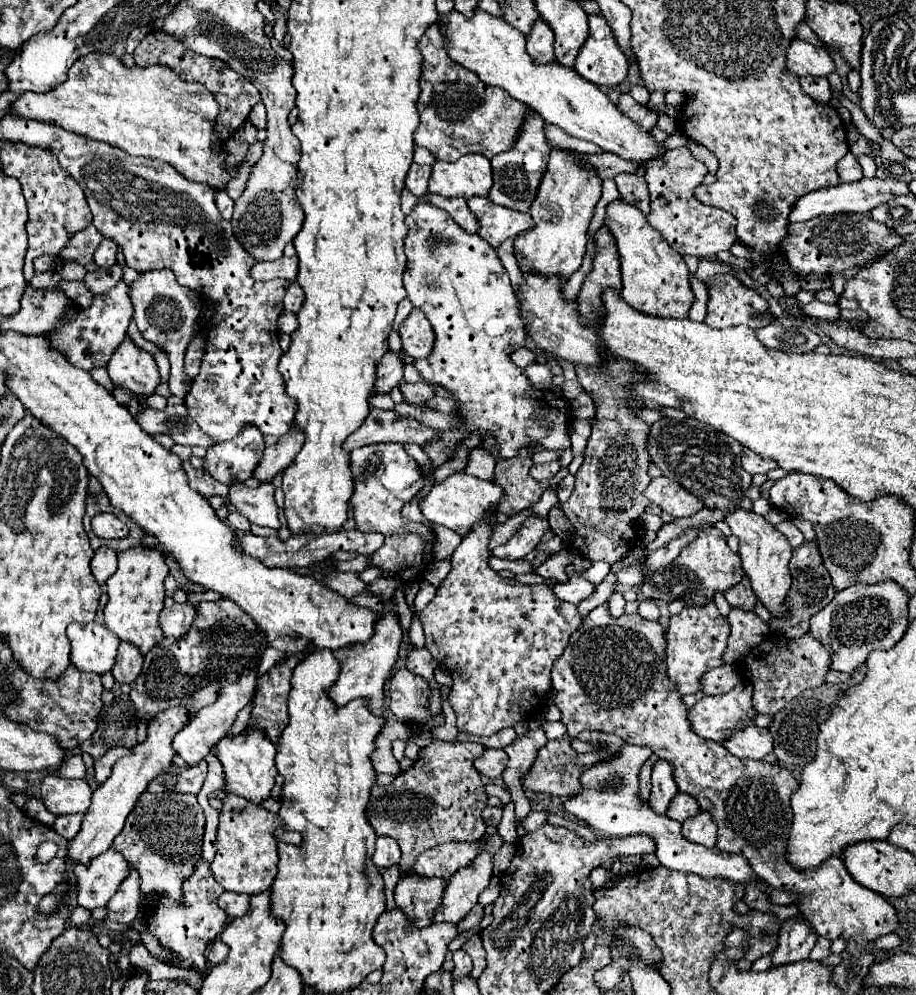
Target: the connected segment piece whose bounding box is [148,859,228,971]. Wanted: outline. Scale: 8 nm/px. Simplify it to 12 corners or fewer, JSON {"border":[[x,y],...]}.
{"border":[[200,859],[186,903],[154,903],[148,931],[206,969],[206,947],[224,929],[224,891]]}

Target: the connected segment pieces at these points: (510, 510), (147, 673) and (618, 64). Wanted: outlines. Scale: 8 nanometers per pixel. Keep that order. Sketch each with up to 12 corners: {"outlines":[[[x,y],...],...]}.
{"outlines":[[[492,435],[494,483],[504,489],[498,511],[514,515],[538,503],[548,483],[530,477],[530,449],[501,459]],[[234,601],[196,605],[188,633],[144,655],[136,717],[196,715],[266,649]],[[588,15],[590,35],[574,69],[614,87],[628,73],[604,15]]]}

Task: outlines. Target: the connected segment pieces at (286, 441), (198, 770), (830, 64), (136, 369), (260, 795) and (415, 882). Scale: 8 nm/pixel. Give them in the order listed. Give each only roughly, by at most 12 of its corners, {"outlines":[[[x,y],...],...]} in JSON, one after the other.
{"outlines":[[[294,427],[264,449],[252,469],[258,483],[270,483],[302,449]],[[206,761],[178,775],[176,791],[198,793],[206,779]],[[800,39],[788,47],[786,67],[798,77],[836,71],[824,47]],[[126,335],[106,369],[140,397],[160,385],[156,359]],[[246,727],[218,743],[226,793],[260,803],[274,787],[276,747]],[[402,875],[394,899],[414,927],[428,927],[448,881]]]}

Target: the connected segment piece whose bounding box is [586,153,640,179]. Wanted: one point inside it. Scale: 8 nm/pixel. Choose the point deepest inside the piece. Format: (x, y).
(608, 164)

